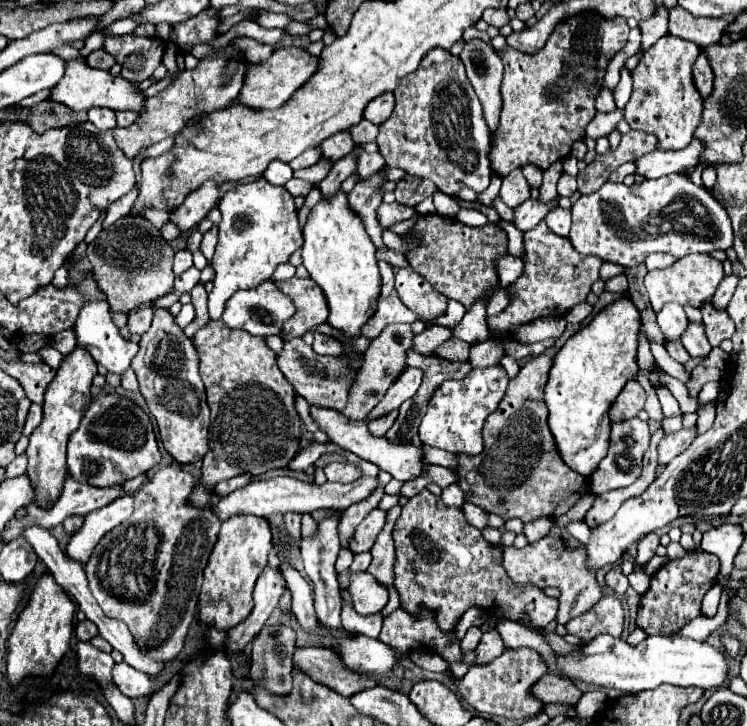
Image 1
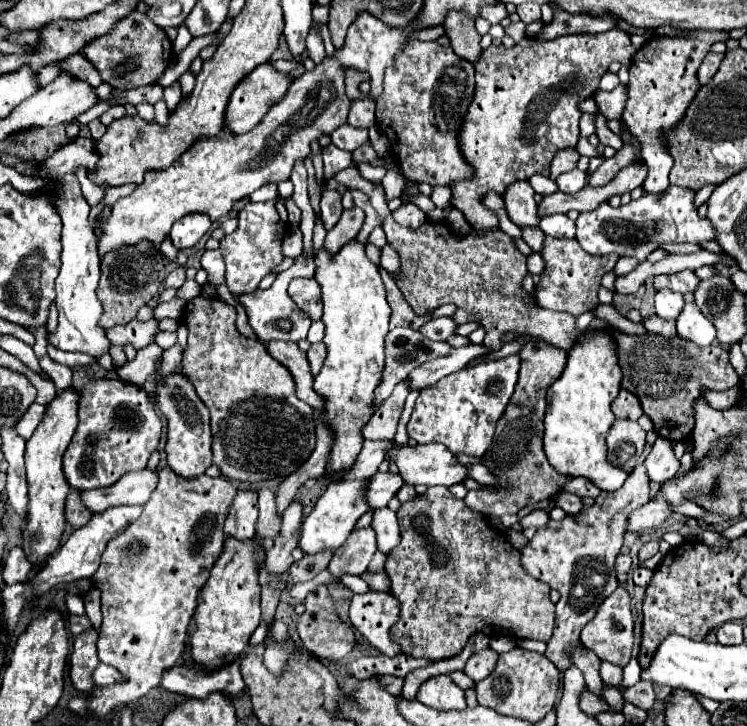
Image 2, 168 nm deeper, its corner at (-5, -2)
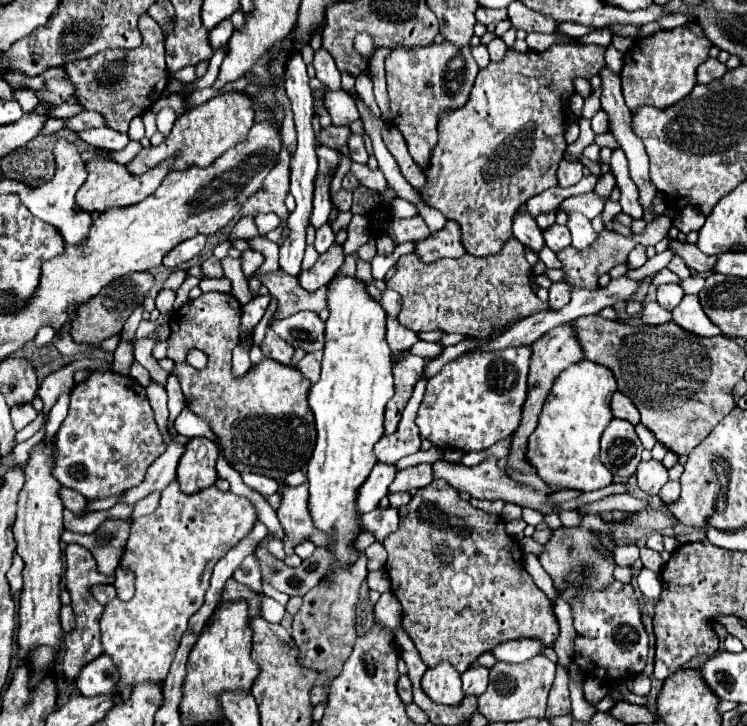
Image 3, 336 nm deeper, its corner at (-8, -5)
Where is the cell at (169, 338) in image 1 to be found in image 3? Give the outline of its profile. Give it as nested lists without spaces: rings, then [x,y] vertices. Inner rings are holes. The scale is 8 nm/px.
[[[192,438],[186,444],[186,450],[178,464],[176,480],[182,488],[182,492],[200,492],[202,488],[210,488],[216,478],[216,460],[218,460],[218,446],[208,438]],[[200,448],[206,448],[204,454],[200,454]]]

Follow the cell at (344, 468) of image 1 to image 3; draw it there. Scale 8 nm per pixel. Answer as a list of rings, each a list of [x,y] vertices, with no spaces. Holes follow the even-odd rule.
[[[418,380],[418,384],[414,386],[412,398],[404,408],[402,420],[398,424],[398,430],[390,436],[382,436],[376,446],[374,446],[374,454],[378,458],[378,462],[386,462],[386,464],[396,464],[400,458],[414,454],[420,450],[420,436],[418,436],[418,428],[414,424],[418,406],[422,402],[422,396],[426,390],[427,380]]]

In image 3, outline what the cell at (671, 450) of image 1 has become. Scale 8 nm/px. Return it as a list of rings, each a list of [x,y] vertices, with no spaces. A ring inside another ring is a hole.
[[[648,460],[640,462],[636,470],[638,486],[648,492],[648,494],[658,494],[658,490],[668,482],[668,470],[662,462],[658,460]]]

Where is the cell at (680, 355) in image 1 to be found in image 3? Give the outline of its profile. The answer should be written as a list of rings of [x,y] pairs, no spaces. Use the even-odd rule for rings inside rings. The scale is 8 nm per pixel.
[[[650,302],[642,310],[642,322],[644,324],[664,324],[664,322],[672,322],[672,314],[668,310],[664,310],[658,302]]]

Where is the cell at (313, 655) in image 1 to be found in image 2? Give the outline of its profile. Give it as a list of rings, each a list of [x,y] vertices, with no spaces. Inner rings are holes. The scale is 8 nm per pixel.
[[[381,675],[379,677],[379,683],[395,697],[401,695],[401,687],[403,687],[403,679],[401,677],[395,677],[395,675]]]

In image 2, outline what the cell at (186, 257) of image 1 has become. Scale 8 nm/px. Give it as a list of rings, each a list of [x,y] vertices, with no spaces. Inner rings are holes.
[[[177,267],[177,269],[173,269],[167,277],[165,277],[165,281],[163,281],[163,285],[165,285],[165,289],[179,289],[181,285],[183,285],[183,281],[185,281],[185,269],[183,267]]]

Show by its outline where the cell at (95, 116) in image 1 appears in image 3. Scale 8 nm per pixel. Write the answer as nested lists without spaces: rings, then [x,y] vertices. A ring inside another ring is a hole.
[[[98,128],[98,130],[84,130],[80,132],[80,138],[86,142],[86,144],[92,144],[94,148],[110,148],[110,150],[122,150],[130,138],[128,134],[120,134],[112,128]]]

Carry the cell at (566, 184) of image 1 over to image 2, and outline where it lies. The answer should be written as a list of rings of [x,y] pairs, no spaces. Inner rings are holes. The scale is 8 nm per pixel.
[[[573,169],[573,171],[567,171],[567,173],[561,173],[557,177],[557,185],[563,193],[577,193],[585,187],[587,183],[587,173],[579,171],[579,169]]]

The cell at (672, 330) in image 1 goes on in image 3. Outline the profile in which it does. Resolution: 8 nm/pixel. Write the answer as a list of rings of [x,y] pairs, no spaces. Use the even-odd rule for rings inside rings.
[[[666,284],[666,286],[658,286],[658,304],[666,310],[674,310],[680,300],[684,298],[684,290],[678,284]]]

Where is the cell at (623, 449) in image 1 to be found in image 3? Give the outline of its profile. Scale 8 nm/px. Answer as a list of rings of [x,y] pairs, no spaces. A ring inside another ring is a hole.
[[[612,420],[602,434],[600,460],[608,466],[620,480],[632,476],[642,456],[642,442],[634,426],[626,420]]]

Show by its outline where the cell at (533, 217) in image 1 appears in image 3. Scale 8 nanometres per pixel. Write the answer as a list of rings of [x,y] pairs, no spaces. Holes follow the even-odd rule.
[[[586,192],[586,194],[580,194],[580,196],[570,196],[566,198],[558,210],[564,210],[564,212],[582,212],[586,218],[596,218],[602,210],[604,210],[604,204],[606,204],[608,198],[604,196],[598,196],[596,192]]]

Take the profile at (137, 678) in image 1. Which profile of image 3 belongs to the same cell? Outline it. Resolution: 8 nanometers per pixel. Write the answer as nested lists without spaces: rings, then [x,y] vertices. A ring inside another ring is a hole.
[[[102,654],[96,660],[92,660],[90,664],[86,664],[76,678],[76,686],[80,688],[80,692],[84,696],[112,692],[116,682],[118,682],[118,670],[114,668],[114,662],[106,654]]]

